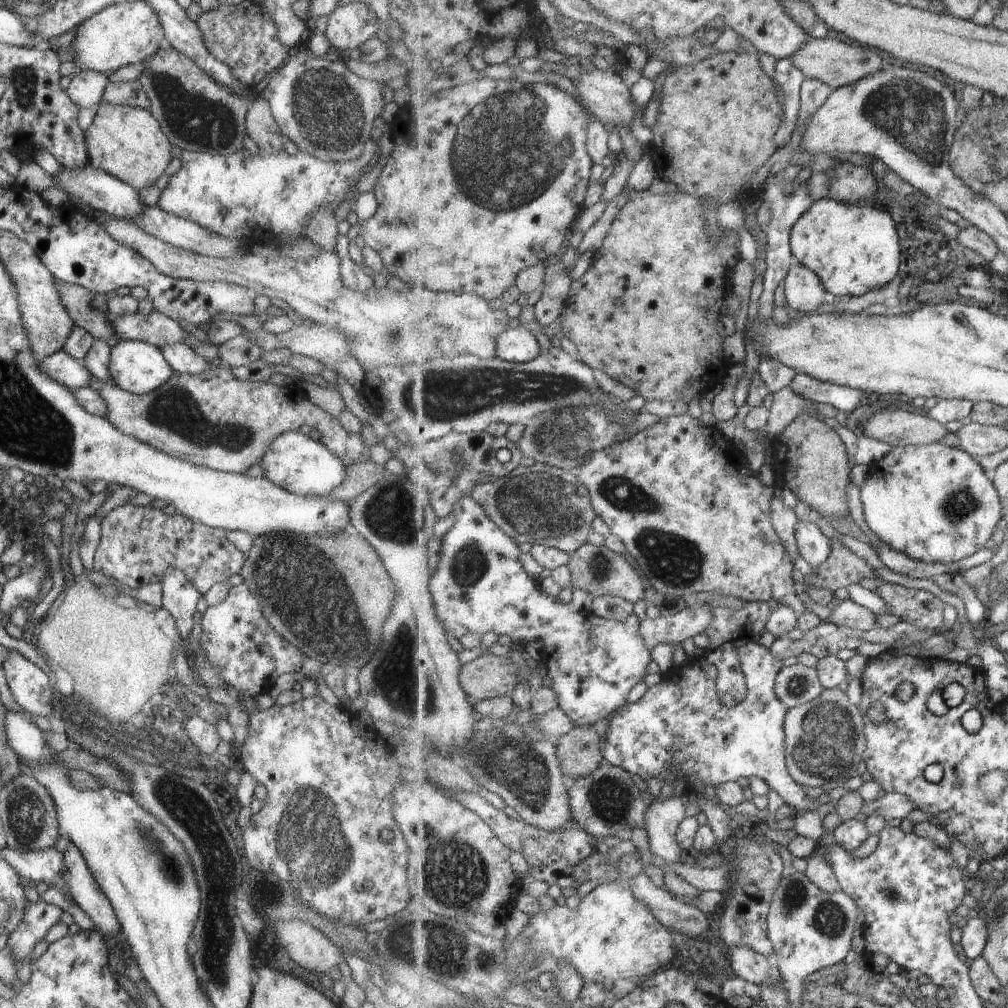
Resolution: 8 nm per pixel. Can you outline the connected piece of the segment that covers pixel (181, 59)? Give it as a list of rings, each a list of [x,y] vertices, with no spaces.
[[[159,48],[140,62],[142,69],[137,81],[150,103],[148,112],[157,120],[170,144],[182,151],[225,156],[243,148],[241,140],[246,134],[244,116],[250,105],[249,100],[211,80],[187,56],[167,48]]]

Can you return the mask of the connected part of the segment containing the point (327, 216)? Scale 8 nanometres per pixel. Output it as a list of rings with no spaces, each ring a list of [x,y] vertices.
[[[319,207],[304,224],[304,236],[317,243],[323,251],[335,251],[337,230],[333,212],[328,208]]]

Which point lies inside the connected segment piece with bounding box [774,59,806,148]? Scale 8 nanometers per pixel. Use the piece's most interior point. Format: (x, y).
(788, 76)

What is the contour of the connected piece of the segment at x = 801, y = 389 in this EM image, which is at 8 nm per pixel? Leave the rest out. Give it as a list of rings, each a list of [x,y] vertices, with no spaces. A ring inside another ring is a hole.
[[[803,374],[795,375],[788,388],[804,399],[814,403],[830,404],[846,412],[855,410],[860,405],[861,393],[864,392],[833,383],[822,383]]]

